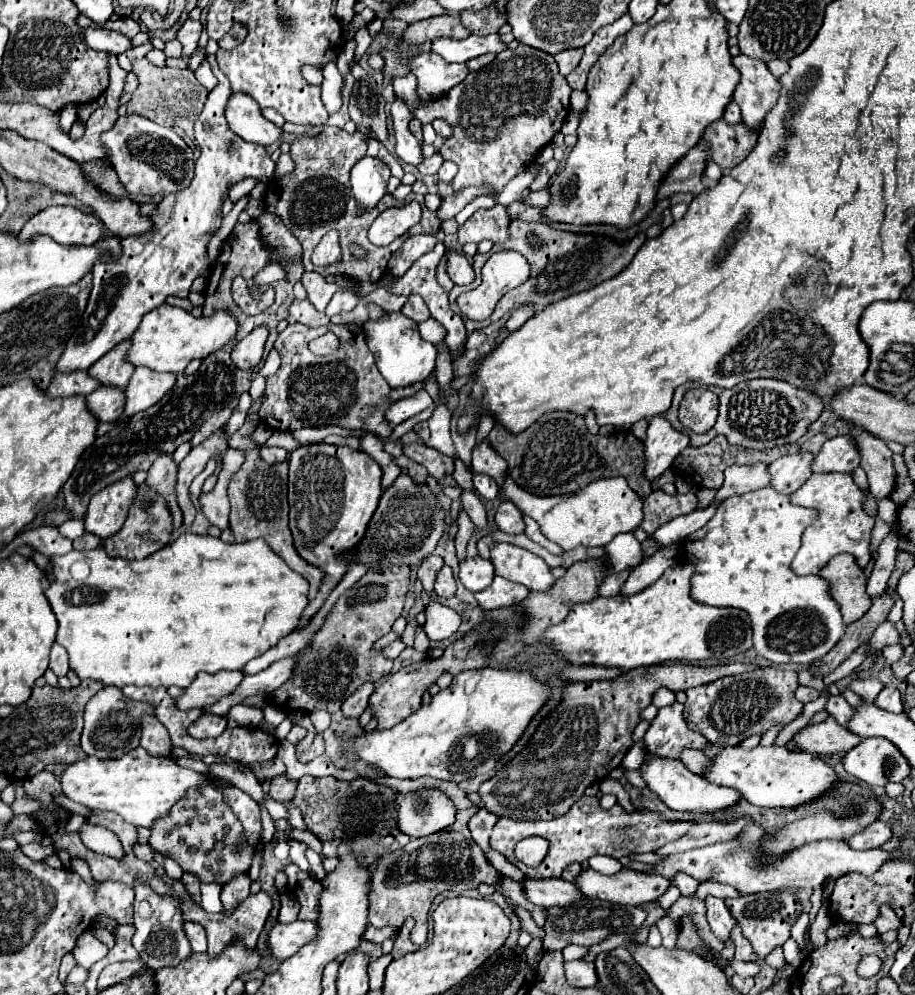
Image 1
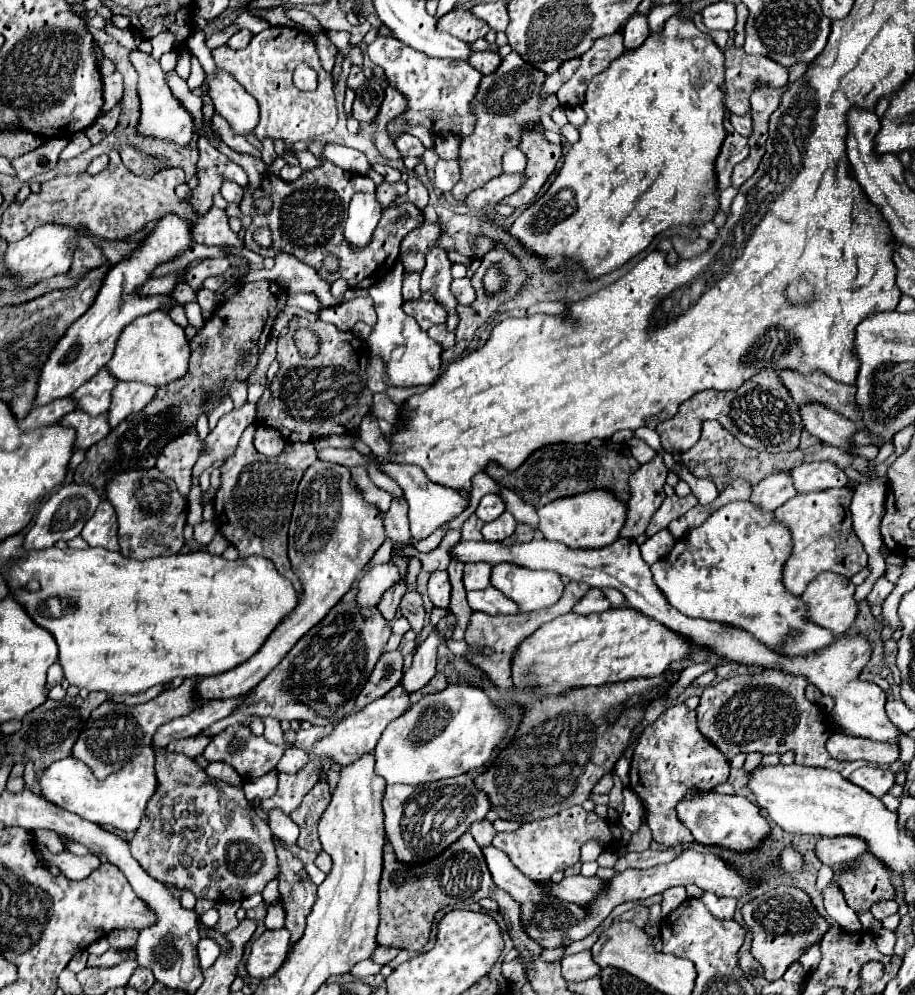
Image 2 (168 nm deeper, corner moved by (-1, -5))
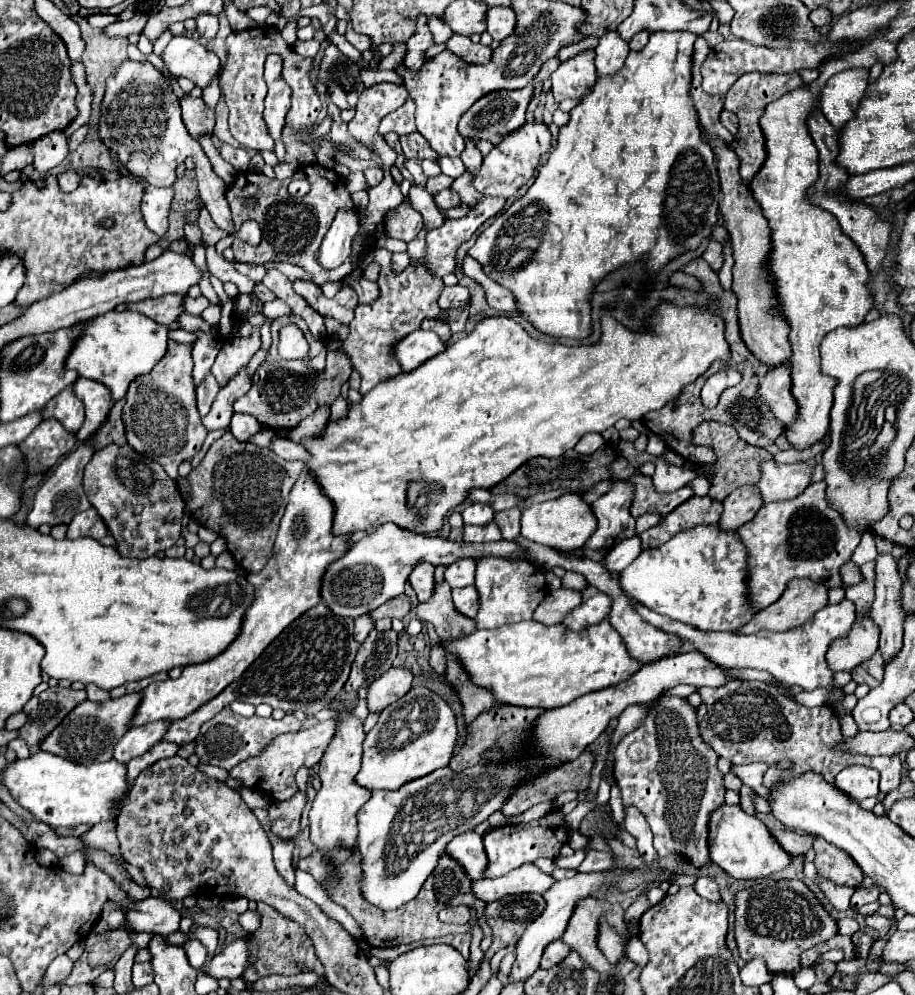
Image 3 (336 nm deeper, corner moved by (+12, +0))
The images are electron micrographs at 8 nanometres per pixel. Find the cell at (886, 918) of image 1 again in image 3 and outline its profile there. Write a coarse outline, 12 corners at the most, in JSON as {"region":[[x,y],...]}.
{"region":[[856,887],[850,907],[858,909],[860,905],[876,901],[880,895],[878,887],[866,889]]}

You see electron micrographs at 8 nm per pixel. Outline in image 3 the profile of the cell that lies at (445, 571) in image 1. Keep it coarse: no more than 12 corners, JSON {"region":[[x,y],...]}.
{"region":[[420,563],[408,577],[418,601],[434,591],[434,565]]}

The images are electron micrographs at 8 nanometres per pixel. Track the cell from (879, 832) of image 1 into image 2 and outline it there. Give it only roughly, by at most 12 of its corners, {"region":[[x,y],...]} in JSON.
{"region":[[833,836],[817,842],[823,864],[851,862],[867,844],[859,836]]}

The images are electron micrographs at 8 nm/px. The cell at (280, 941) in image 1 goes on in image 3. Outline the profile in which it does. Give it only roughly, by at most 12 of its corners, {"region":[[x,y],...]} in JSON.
{"region":[[236,939],[214,955],[202,973],[214,979],[242,977],[248,939]]}

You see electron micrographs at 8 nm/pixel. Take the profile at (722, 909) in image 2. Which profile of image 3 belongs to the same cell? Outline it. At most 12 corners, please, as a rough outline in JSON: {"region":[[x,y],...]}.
{"region":[[700,877],[696,893],[708,901],[720,901],[718,885],[710,877]]}

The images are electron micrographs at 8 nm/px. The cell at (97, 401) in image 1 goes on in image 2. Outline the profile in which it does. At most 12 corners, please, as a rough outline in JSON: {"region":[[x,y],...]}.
{"region":[[73,410],[63,426],[77,430],[75,448],[89,448],[103,440],[111,426],[107,412],[87,416]]}

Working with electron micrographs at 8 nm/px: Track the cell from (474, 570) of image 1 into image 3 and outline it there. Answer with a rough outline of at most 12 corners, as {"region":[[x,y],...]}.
{"region":[[458,559],[446,567],[450,587],[474,583],[476,559]]}

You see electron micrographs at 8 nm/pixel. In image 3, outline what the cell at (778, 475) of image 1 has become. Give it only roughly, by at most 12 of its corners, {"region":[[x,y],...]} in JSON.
{"region":[[756,485],[722,501],[720,531],[736,531],[762,507]]}

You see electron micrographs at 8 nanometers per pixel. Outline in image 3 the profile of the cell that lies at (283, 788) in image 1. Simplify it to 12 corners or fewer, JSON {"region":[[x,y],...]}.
{"region":[[336,721],[280,735],[230,777],[286,801],[300,767],[314,767]]}

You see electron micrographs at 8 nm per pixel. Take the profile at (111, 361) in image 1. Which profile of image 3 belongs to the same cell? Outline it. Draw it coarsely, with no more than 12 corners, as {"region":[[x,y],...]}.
{"region":[[66,387],[42,409],[66,431],[84,423],[84,407]]}

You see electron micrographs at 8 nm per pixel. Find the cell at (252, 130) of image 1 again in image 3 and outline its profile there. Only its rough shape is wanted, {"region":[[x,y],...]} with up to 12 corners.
{"region":[[172,37],[160,55],[174,77],[204,89],[220,59],[190,37]]}

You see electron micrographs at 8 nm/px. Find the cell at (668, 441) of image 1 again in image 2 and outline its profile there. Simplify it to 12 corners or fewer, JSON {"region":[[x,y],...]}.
{"region":[[663,452],[629,478],[621,536],[635,540],[665,498]]}

